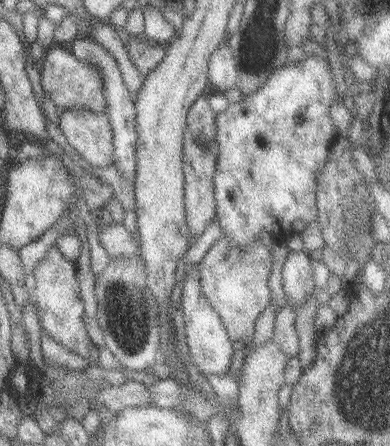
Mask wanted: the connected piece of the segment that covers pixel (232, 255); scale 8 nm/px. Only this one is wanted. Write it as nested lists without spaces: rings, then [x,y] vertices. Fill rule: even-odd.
[[[221,235],[195,265],[201,294],[222,320],[229,340],[235,346],[241,346],[243,350],[249,348],[253,340],[255,319],[270,303],[267,277],[272,267],[272,256],[269,250],[257,238],[244,250],[231,248],[226,238]]]

